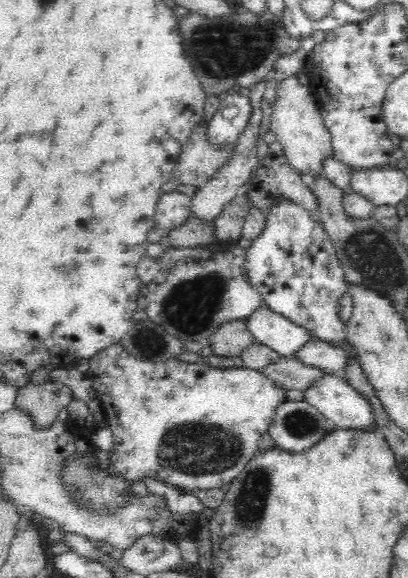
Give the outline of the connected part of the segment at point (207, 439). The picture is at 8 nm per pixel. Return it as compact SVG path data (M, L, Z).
M113 343L89 357L89 370L85 379L91 380L97 392L112 431L113 447L110 451L111 467L91 474L83 462L69 464L62 473L66 485L78 485L84 489L84 499L94 507L117 507L121 493L130 487L130 482L142 481L145 477L167 479L167 485L181 488L181 492L194 489L219 489L229 485L245 465L258 453L258 441L268 431L275 410L287 401L287 389L279 387L262 370L250 367L221 369L206 363L167 360L159 364L137 359L120 343Z

